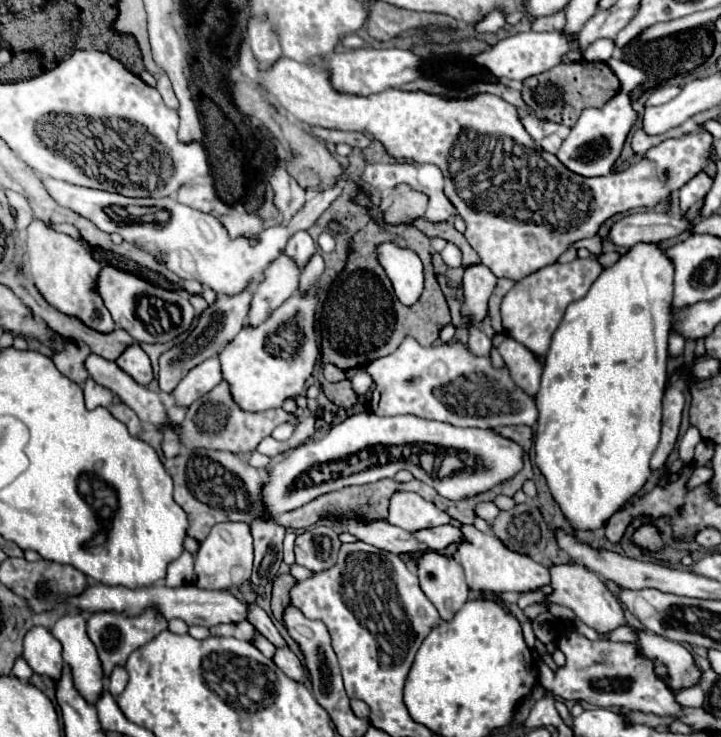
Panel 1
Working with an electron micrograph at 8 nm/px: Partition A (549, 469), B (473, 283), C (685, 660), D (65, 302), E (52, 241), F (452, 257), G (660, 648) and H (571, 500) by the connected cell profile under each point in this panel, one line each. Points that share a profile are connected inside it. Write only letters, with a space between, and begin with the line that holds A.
A H
B
C G
D E
F

